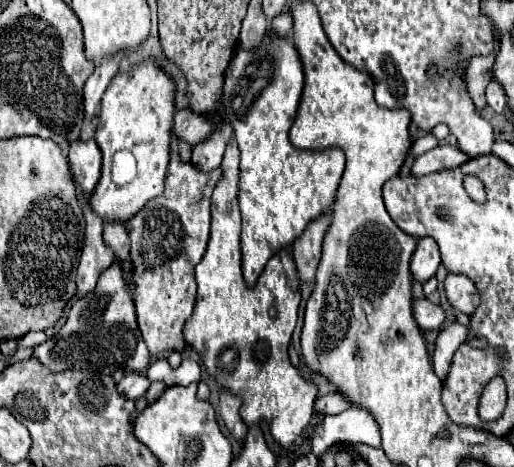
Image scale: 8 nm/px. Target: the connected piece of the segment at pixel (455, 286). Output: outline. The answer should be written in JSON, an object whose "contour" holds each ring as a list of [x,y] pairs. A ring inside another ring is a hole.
{"contour":[[[448,274],[444,280],[444,292],[450,306],[458,312],[472,314],[480,306],[480,292],[468,276]]]}

